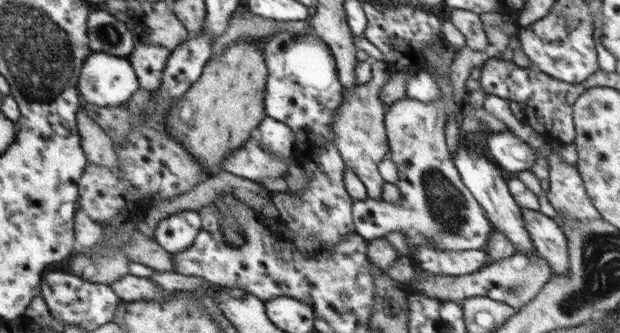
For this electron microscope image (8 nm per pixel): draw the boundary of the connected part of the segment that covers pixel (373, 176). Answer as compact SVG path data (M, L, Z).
M370 60L372 80L368 84L356 86L352 90L343 89L342 103L334 113L333 144L338 148L346 167L364 183L367 196L382 201L383 178L379 173L379 162L387 158L389 145L385 132L385 112L387 105L380 100L380 89L386 85L389 78L386 69L390 68L384 61Z

